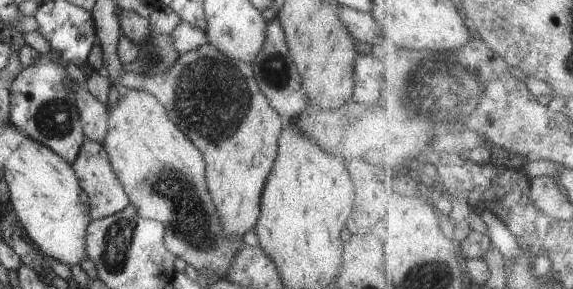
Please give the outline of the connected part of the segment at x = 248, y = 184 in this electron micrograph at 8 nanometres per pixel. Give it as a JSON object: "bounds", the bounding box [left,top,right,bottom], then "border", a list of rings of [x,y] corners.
{"bounds":[119,44,286,249],"border":[[[207,44],[203,45],[203,47],[197,47],[197,49],[180,54],[179,59],[177,59],[175,63],[169,67],[169,71],[165,71],[165,73],[159,73],[159,75],[140,75],[139,73],[127,73],[123,71],[123,73],[119,75],[119,83],[127,90],[139,89],[139,91],[145,91],[145,93],[149,93],[149,95],[155,97],[155,99],[165,107],[169,119],[171,119],[181,131],[185,131],[187,137],[193,139],[193,145],[201,151],[201,155],[203,155],[203,159],[205,159],[205,163],[207,163],[207,189],[209,189],[209,193],[211,193],[211,199],[213,199],[213,203],[215,203],[217,215],[219,215],[219,219],[221,219],[221,229],[223,229],[229,237],[233,237],[233,239],[240,244],[241,249],[243,236],[247,231],[251,231],[251,229],[255,228],[255,223],[257,223],[257,219],[259,219],[261,193],[263,193],[265,181],[267,181],[267,177],[269,177],[269,173],[271,173],[271,169],[273,168],[273,163],[277,158],[278,140],[286,122],[286,120],[271,107],[269,99],[261,93],[251,65],[242,63],[241,61],[234,61],[223,55],[223,53],[220,53],[217,49],[214,49],[210,44]]]}

